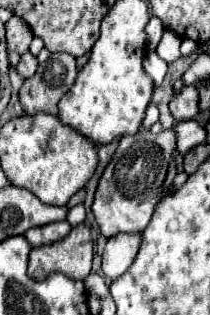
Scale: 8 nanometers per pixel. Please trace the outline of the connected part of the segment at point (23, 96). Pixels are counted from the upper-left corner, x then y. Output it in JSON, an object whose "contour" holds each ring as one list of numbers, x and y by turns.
{"contour":[[66,52,50,54,46,64,40,64,36,74,24,80,20,88,20,104,26,114,48,112,56,114,58,100,72,88,78,68,76,58]]}

